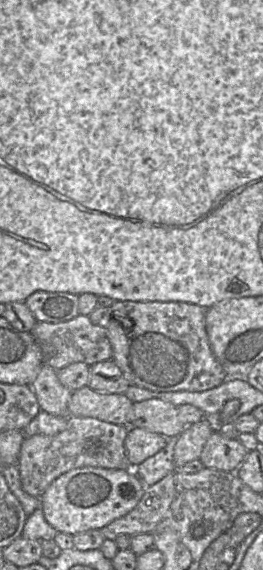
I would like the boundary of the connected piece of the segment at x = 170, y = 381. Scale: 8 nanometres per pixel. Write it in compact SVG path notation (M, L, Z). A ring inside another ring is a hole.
M115 301L111 312L106 329L113 351L112 360L131 385L154 392L206 391L228 379L208 340L205 308L186 302Z

